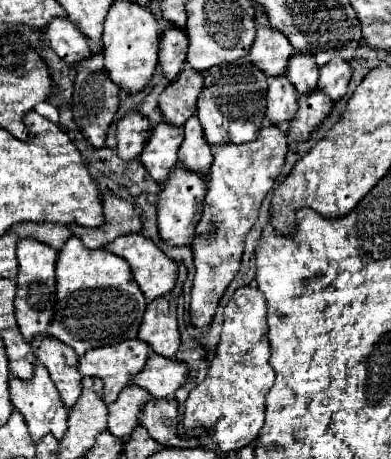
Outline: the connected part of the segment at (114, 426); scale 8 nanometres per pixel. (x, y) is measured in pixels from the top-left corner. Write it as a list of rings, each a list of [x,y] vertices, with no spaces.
[[[138,385],[126,387],[126,391],[122,391],[122,395],[118,395],[118,399],[108,405],[108,431],[118,439],[128,439],[140,425],[140,409],[150,399],[152,397],[148,395],[148,391],[140,389]]]

